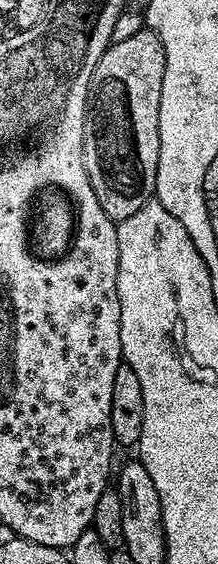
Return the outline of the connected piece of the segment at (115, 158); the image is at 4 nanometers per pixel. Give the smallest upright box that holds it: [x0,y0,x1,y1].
[83,27,165,223]

